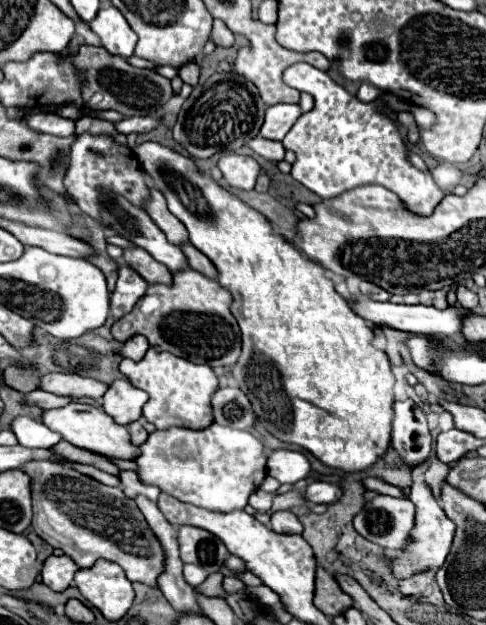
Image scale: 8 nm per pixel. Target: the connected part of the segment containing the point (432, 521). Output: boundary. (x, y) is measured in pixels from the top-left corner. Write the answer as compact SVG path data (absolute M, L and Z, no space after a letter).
M413 482L411 484L411 494L409 494L409 500L413 500L417 512L415 512L415 528L411 532L411 544L405 548L403 556L399 556L395 562L393 562L393 574L397 578L405 578L405 576L411 576L415 572L421 572L421 570L437 570L449 550L451 550L451 542L453 542L453 532L455 532L455 524L445 516L443 508L437 504L433 492L431 492L431 486L425 484L425 482Z

